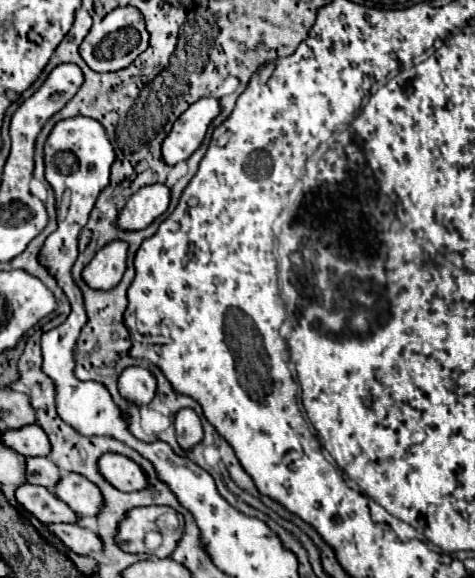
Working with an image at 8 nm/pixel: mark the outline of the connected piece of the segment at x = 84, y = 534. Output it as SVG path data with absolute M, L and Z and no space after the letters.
M48 523L44 525L54 537L58 537L70 551L78 555L88 555L92 551L100 551L102 543L98 541L98 535L76 525L76 523Z

